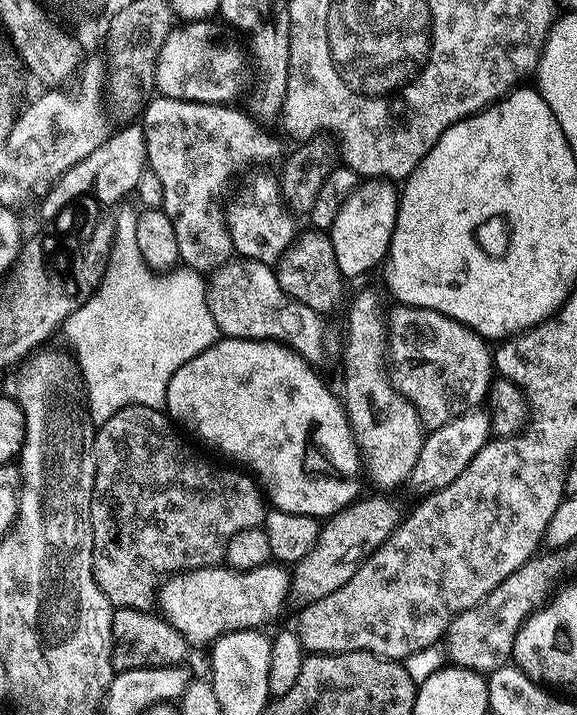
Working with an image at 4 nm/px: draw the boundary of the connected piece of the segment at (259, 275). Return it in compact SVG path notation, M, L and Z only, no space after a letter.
M233 258L211 273L207 281L208 305L216 331L233 340L272 340L296 352L309 364L319 365L324 356L324 324L321 313L291 300L269 265L247 258Z

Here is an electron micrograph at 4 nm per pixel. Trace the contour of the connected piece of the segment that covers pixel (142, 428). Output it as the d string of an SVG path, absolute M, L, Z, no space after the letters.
M131 404L115 412L111 418L95 429L92 437L92 453L96 459L96 477L92 491L90 506L90 522L92 523L92 569L94 578L111 602L113 609L133 608L139 612L152 612L158 604L158 593L165 578L182 572L194 572L199 568L214 568L224 560L230 538L238 534L238 530L258 528L263 525L266 515L266 500L262 489L247 471L232 468L215 468L204 456L199 456L178 433L173 421L159 408Z

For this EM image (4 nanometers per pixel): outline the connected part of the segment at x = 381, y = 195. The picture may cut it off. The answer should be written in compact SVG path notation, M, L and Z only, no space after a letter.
M365 179L356 187L354 194L346 198L342 210L338 210L338 218L334 218L330 235L341 276L364 276L371 268L376 268L379 264L381 267L385 263L396 225L398 192L392 188L395 187L387 180Z

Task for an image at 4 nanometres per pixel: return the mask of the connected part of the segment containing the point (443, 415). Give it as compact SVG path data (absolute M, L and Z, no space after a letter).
M397 303L396 309L387 313L388 322L388 358L390 375L394 387L414 406L420 416L420 423L431 430L438 426L446 426L454 418L485 403L488 389L494 379L492 362L493 349L484 337L478 335L473 328L467 328L462 322L450 318L446 314L438 314L438 310L415 308L409 304Z

